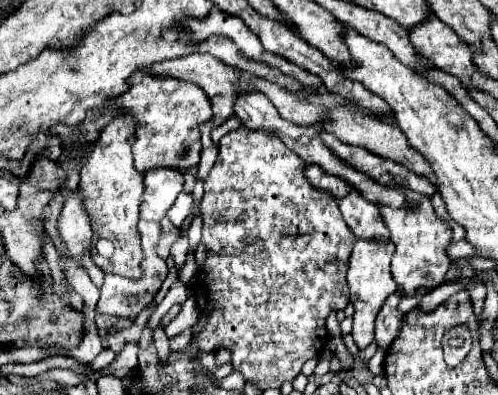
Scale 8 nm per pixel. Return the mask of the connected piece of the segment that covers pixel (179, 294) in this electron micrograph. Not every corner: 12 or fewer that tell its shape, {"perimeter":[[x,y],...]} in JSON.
{"perimeter":[[175,281],[157,305],[147,327],[155,331],[163,315],[183,303],[189,293],[185,283]]}

